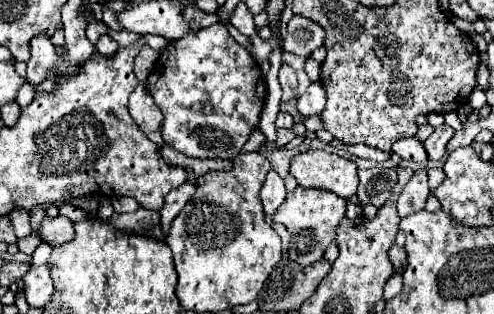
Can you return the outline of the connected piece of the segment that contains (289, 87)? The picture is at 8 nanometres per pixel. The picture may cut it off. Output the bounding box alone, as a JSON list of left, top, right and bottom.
[278,63,298,101]

